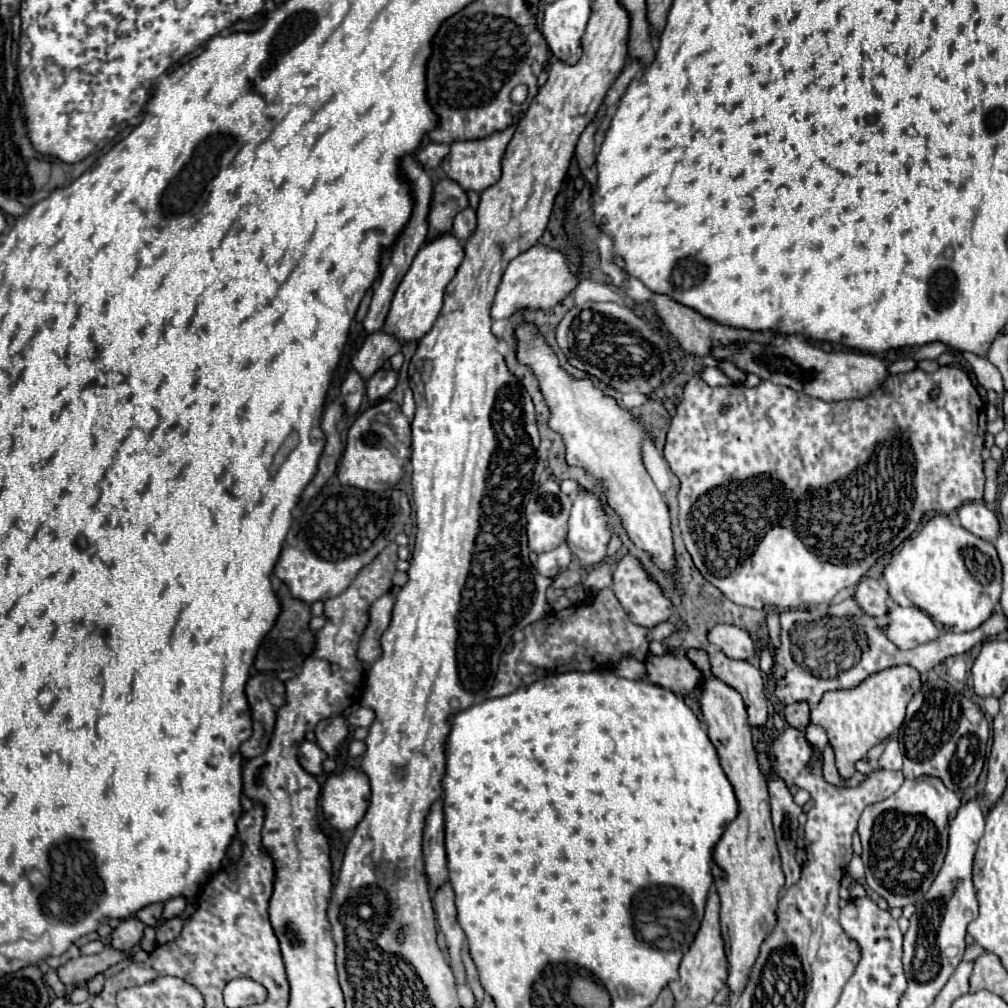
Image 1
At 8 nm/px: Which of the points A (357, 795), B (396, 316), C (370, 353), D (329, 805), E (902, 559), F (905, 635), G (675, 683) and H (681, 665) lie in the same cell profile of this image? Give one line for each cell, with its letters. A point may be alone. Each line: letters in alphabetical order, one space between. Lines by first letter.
A D
B
C
E
F
G H

